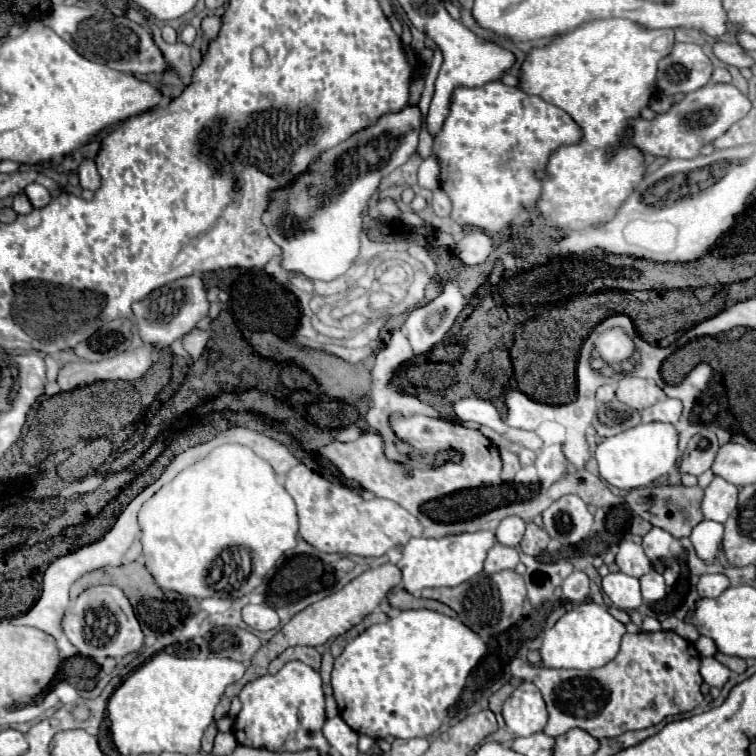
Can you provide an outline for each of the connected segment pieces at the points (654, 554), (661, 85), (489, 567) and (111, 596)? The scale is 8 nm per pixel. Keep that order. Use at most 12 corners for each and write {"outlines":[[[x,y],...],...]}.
{"outlines":[[[661,528],[643,536],[643,550],[649,560],[669,554],[673,536]],[[675,44],[659,62],[657,92],[687,94],[711,80],[697,44]],[[495,544],[483,570],[495,574],[519,564],[515,548]],[[117,586],[79,594],[63,630],[81,656],[103,662],[143,646]]]}

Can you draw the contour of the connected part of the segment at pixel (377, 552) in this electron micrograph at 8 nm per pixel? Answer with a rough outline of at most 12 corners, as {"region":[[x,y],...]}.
{"region":[[305,464],[283,484],[301,538],[383,556],[423,534],[397,502],[365,500]]}

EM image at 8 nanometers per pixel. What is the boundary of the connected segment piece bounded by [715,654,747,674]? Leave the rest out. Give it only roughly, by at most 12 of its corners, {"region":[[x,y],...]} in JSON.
{"region":[[725,654],[715,660],[733,672],[745,672],[745,660]]}

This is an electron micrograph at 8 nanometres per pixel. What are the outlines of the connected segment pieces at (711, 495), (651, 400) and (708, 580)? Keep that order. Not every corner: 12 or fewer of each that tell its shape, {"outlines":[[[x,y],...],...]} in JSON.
{"outlines":[[[715,476],[701,502],[707,520],[723,524],[737,508],[737,488]],[[623,376],[619,402],[643,410],[663,398],[651,380]],[[703,574],[697,582],[701,598],[717,598],[729,588],[723,574]]]}

